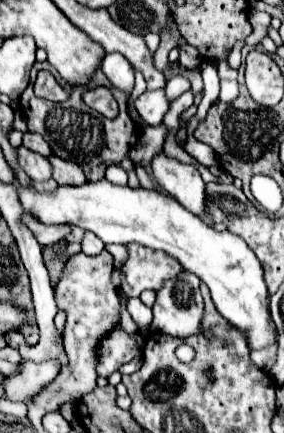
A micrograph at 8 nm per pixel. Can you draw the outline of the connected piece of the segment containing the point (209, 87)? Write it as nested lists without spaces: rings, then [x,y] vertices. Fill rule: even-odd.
[[[202,61],[202,79],[204,79],[204,99],[198,105],[198,117],[204,119],[208,107],[218,99],[220,91],[220,77],[218,77],[218,63]]]

